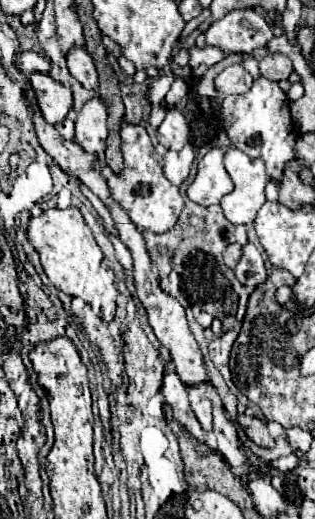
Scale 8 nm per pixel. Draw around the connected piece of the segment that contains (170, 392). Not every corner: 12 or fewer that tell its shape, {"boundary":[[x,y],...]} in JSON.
{"boundary":[[173,370],[163,374],[163,398],[173,416],[205,442],[189,406],[187,388]]}

